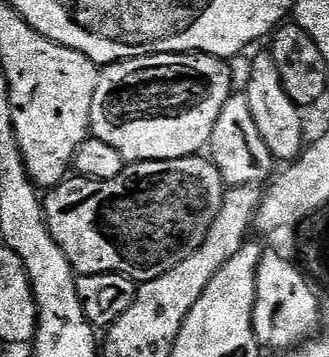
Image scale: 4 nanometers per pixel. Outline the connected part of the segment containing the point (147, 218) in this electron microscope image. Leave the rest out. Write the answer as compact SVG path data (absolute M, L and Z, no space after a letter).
M195 155L167 161L130 163L120 175L116 175L116 179L107 181L71 176L45 194L44 208L52 239L56 239L60 251L64 251L75 274L119 273L141 283L164 275L164 271L172 271L176 263L184 263L184 259L204 243L226 190L220 171L209 156Z

